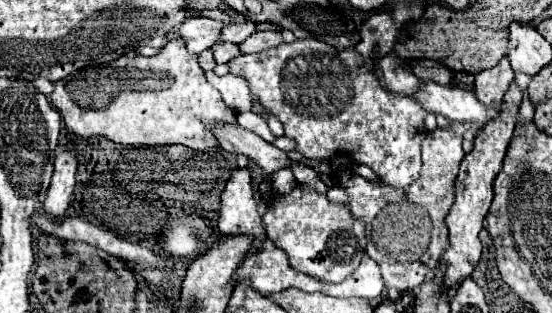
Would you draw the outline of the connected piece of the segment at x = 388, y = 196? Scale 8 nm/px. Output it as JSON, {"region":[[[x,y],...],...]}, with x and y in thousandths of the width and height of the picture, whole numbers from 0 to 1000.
{"region":[[[819,390],[808,415],[790,409],[786,422],[775,422],[764,454],[761,569],[746,594],[721,607],[717,626],[714,601],[692,581],[667,581],[641,550],[634,556],[634,543],[616,550],[609,569],[612,594],[634,626],[638,690],[663,722],[663,812],[692,856],[696,907],[714,920],[721,939],[746,933],[772,888],[779,888],[801,805],[812,792],[812,728],[804,696],[822,645],[822,575],[841,505],[837,428],[848,409],[848,396]]]}

